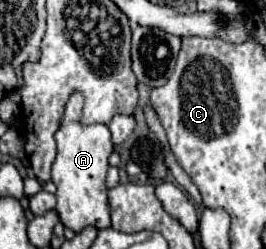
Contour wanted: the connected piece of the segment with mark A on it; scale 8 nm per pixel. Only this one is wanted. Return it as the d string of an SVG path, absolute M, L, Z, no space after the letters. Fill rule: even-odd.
M73 92L67 100L65 114L59 130L55 132L57 140L57 158L51 168L51 180L57 186L57 212L65 226L75 232L81 232L87 224L95 228L107 228L109 220L109 204L107 204L107 170L109 156L113 152L111 132L105 124L81 124L83 112L83 94Z

